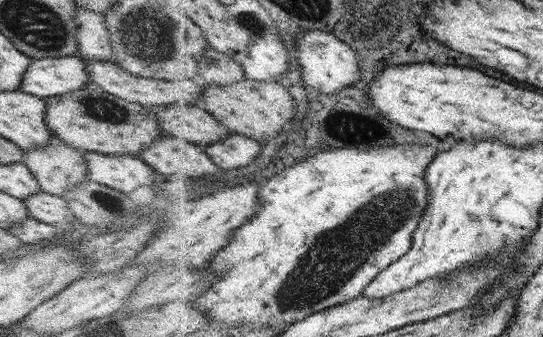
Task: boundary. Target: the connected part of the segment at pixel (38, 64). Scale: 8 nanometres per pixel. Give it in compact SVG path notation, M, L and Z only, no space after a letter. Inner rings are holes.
M76 55L42 57L31 60L19 89L44 99L82 89L89 81L82 58Z

